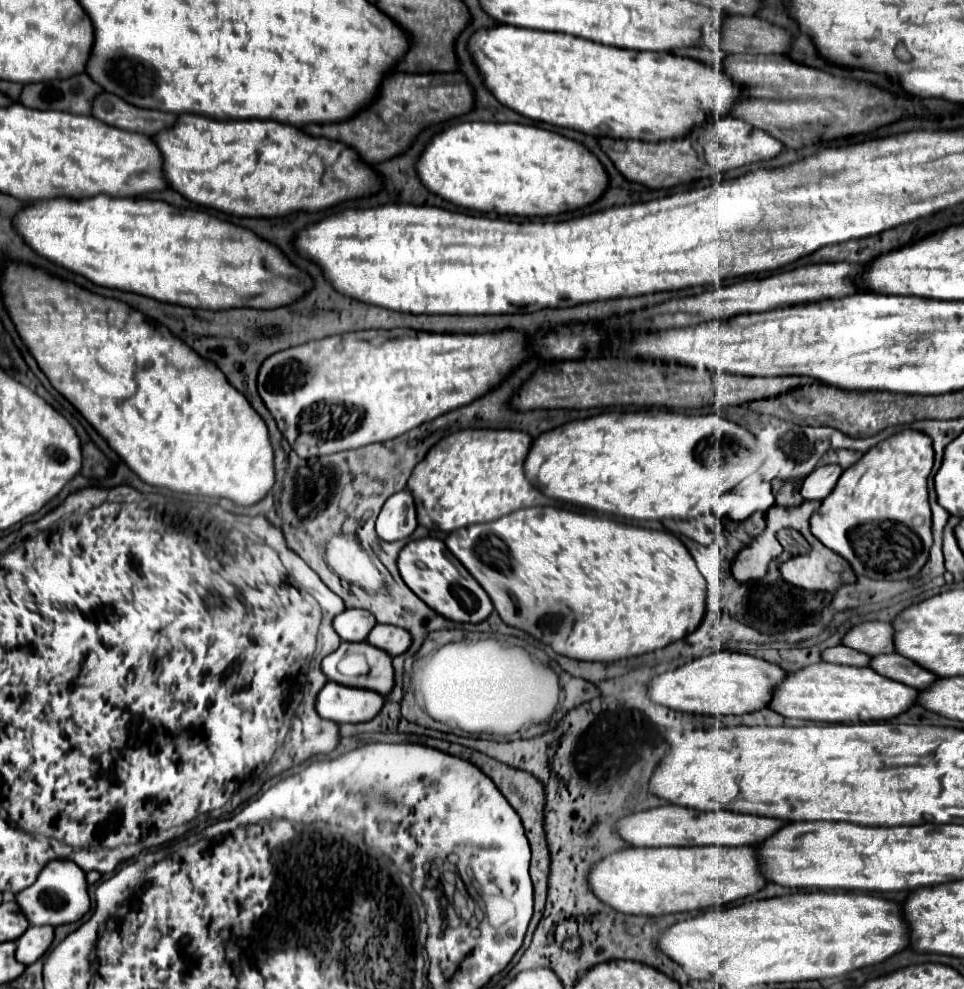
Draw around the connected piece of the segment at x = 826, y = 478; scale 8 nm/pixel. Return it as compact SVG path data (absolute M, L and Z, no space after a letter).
M818 466L814 472L810 472L802 484L802 498L804 500L824 500L836 486L838 478L842 474L842 468L832 466Z

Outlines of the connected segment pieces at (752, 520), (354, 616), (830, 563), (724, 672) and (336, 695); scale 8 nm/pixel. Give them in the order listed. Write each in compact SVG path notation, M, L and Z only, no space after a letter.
M762 512L752 514L752 516L746 518L744 522L734 522L734 520L722 518L720 524L722 524L722 530L724 530L722 536L726 538L728 548L730 548L732 552L736 552L738 548L744 548L744 546L746 546L754 536L758 536L758 534L764 530L764 526L766 526Z
M344 610L334 618L334 630L346 642L364 642L374 626L376 618L368 610Z
M810 520L808 522L790 522L790 528L796 528L808 542L810 542L810 552L798 558L792 558L788 562L784 562L780 566L780 572L784 576L786 582L804 588L804 590L822 590L822 592L834 592L844 584L854 584L856 582L856 574L850 568L848 560L844 560L842 556L838 556L836 552L832 552L830 548L826 548L822 542L818 542L818 538L810 532Z
M722 650L696 658L672 672L656 676L650 684L650 698L656 704L690 714L710 714L710 716L748 714L766 708L770 704L774 688L786 676L788 672L778 664L748 654Z
M328 682L316 700L316 712L332 722L368 722L384 706L384 696L378 692L342 686Z

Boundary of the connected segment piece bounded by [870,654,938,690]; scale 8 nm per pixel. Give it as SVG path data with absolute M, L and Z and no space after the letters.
M900 654L874 656L874 664L870 664L870 668L878 670L882 676L886 676L890 680L908 684L918 690L926 690L938 680L938 676L934 672L928 672L926 668L918 666L916 662L912 662L910 658L900 656Z

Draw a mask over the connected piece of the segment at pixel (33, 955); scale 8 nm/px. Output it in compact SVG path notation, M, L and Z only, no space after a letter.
M30 926L18 940L16 940L16 960L30 966L34 964L52 944L54 928L52 926Z

